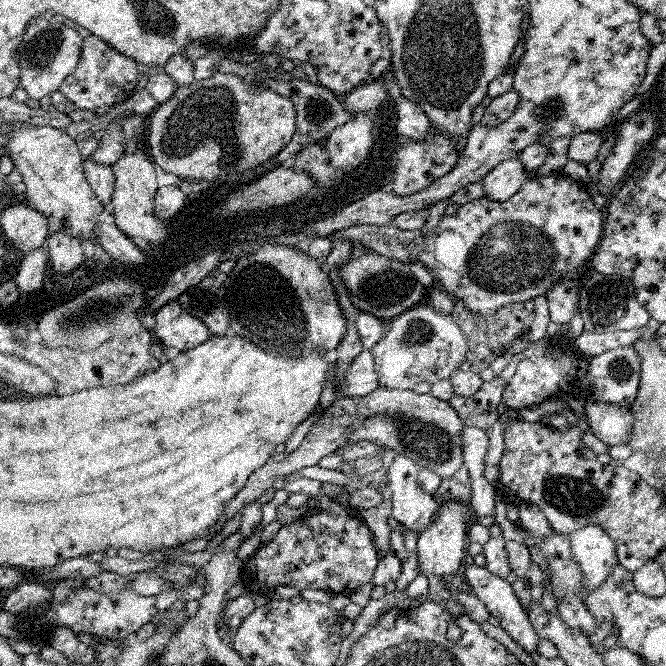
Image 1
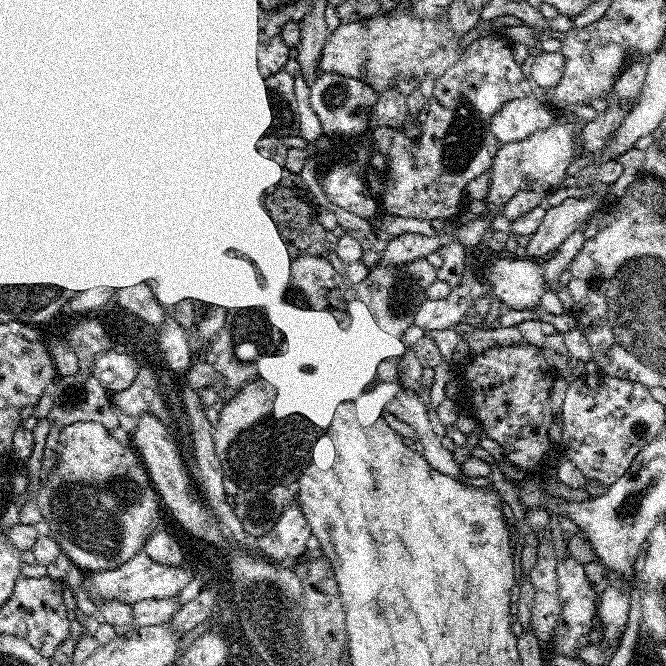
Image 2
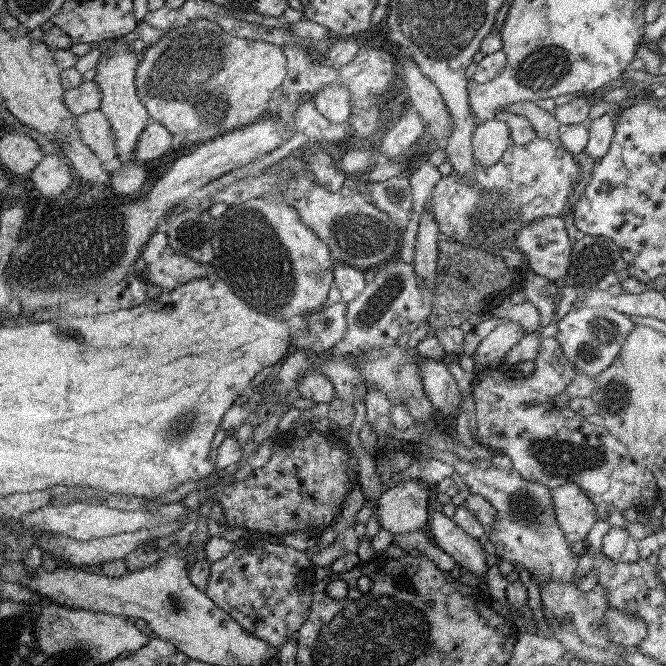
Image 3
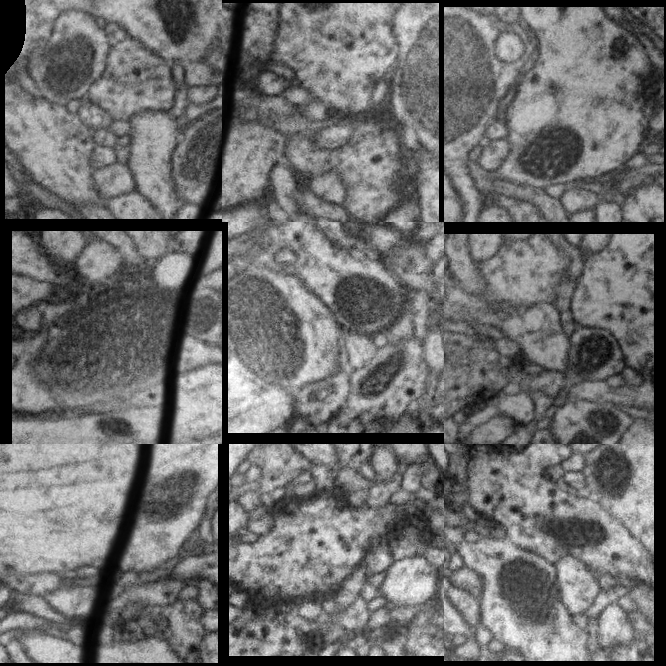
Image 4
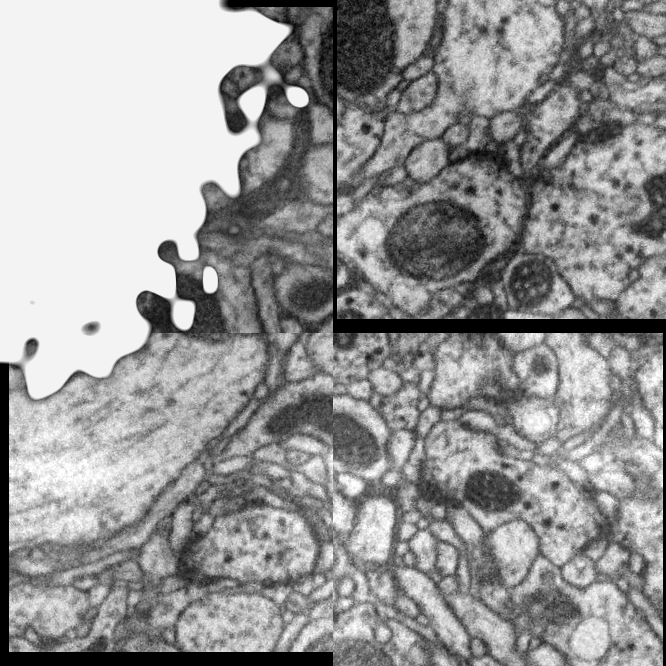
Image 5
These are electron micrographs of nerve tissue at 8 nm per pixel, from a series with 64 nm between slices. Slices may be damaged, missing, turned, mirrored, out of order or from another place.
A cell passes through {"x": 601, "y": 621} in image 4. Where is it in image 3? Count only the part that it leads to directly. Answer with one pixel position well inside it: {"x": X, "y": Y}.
{"x": 617, "y": 546}

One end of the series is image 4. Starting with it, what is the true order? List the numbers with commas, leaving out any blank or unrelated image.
4, 3, 2, 1, 5

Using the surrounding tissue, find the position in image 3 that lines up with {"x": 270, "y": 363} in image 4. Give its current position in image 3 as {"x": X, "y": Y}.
{"x": 264, "y": 298}

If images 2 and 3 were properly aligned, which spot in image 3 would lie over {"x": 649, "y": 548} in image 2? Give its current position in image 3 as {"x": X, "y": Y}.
{"x": 138, "y": 626}

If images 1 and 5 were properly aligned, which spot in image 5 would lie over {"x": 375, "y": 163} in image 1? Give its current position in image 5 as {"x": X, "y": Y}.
{"x": 294, "y": 172}

